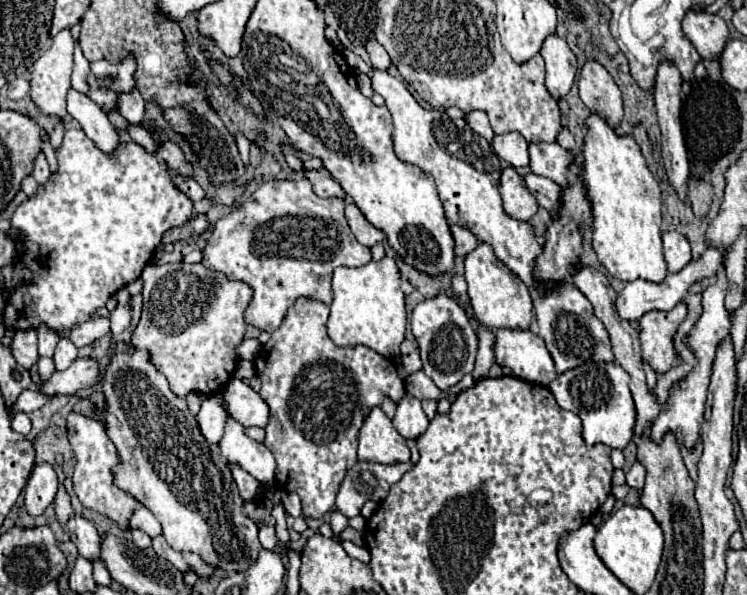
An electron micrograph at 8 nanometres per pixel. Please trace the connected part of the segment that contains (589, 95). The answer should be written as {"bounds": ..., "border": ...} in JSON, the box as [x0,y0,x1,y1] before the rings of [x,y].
{"bounds":[578,62,622,128],"border":[[[586,62],[580,76],[578,88],[582,102],[598,114],[610,128],[618,128],[622,122],[622,94],[604,66],[598,62]]]}

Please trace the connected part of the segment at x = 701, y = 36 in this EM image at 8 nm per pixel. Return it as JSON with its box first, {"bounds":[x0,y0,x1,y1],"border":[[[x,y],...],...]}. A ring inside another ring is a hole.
{"bounds":[682,10,728,58],"border":[[[688,10],[682,22],[682,30],[702,58],[720,56],[728,40],[728,28],[718,14]]]}

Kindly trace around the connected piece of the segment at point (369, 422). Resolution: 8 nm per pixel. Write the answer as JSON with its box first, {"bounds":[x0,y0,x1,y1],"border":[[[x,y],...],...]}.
{"bounds":[358,408,410,464],"border":[[[374,408],[360,428],[358,458],[382,464],[398,464],[410,460],[406,438],[398,434],[392,420],[380,408]]]}

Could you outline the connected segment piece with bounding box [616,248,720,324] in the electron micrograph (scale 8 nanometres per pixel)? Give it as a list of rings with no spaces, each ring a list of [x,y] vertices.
[[[708,248],[700,260],[692,260],[686,268],[682,268],[680,272],[676,274],[668,274],[666,280],[662,284],[654,284],[654,282],[646,282],[646,280],[634,280],[634,282],[628,282],[624,286],[624,290],[618,294],[616,298],[616,310],[618,310],[618,316],[626,322],[638,322],[642,318],[642,314],[650,312],[650,310],[672,310],[680,300],[684,300],[684,296],[688,294],[688,288],[698,282],[698,280],[704,280],[704,278],[714,278],[716,272],[718,272],[718,266],[720,266],[720,252],[714,250],[714,248]]]

